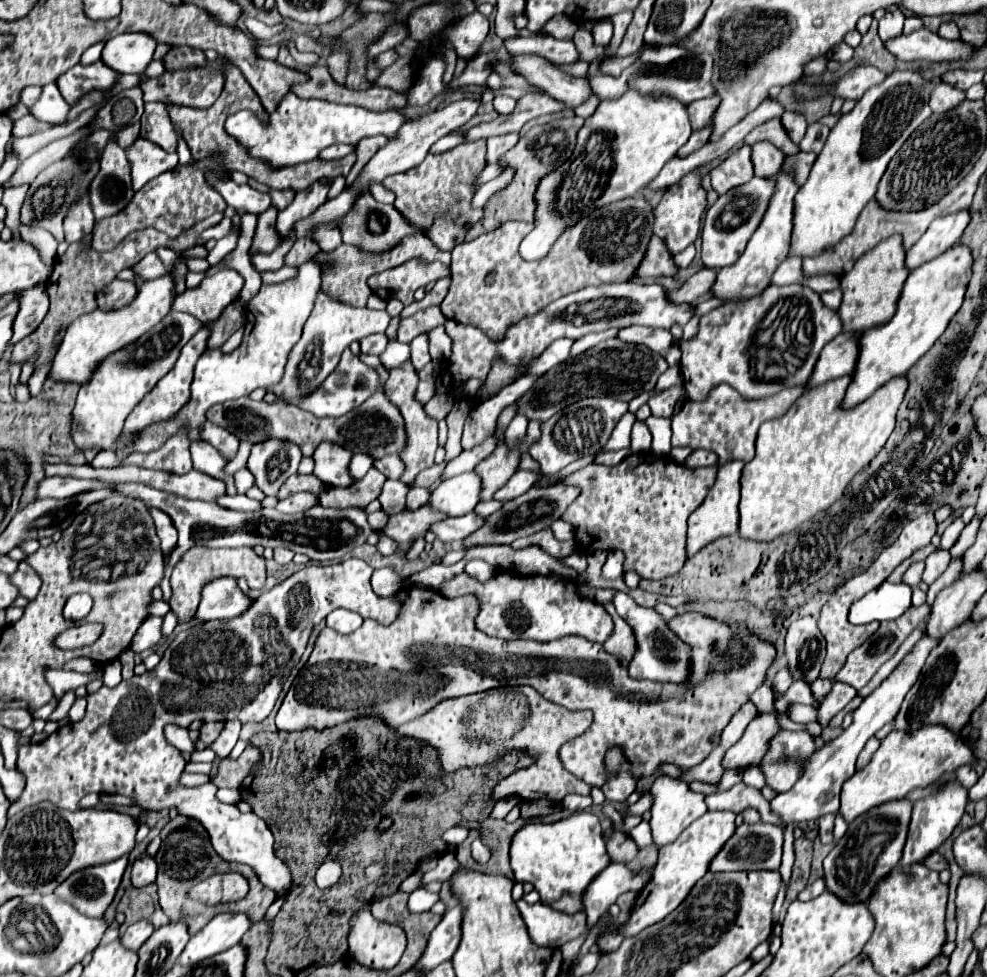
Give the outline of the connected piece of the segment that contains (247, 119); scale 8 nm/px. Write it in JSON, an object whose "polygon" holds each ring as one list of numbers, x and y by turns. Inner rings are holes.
{"polygon":[[288,94,276,112,270,114,270,122,262,124,252,112,240,110,232,114,226,120,226,132,234,136,240,144,244,144,252,156,264,158,272,162,274,168,282,166,294,166,300,162,308,162,318,158,318,154,336,144,358,144,360,138,366,136,378,136,384,134,388,138,396,138,398,130,410,122,408,116,404,116,398,110,386,110,386,112,370,112,360,106,350,106,350,104,332,104,326,100,316,100,316,98,300,98,296,94]]}

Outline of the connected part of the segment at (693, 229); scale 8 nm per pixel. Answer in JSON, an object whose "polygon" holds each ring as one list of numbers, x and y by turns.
{"polygon":[[690,172,684,176,678,184,670,186,660,204,654,208,656,212,656,224,654,224,654,234,660,236,672,254,682,252,688,244,692,244,700,232,700,218,706,210,706,192,700,186,700,176,698,172]]}

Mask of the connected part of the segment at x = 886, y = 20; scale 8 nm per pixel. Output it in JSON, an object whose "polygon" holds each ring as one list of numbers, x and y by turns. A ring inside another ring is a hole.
{"polygon":[[892,10,892,12,886,12,882,18,880,18,880,28,878,28,878,34,880,38,886,42,886,40,892,40,896,36,902,34,902,28,904,28,904,12,902,10]]}

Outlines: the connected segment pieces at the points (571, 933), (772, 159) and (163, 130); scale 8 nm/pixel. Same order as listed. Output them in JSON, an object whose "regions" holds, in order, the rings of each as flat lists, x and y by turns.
{"regions":[[[518,900,518,908,522,914,522,920,528,926,530,938,538,946,556,948,582,934,592,932,592,928,586,924,584,910,576,912,576,914,566,914,566,912,554,910,548,904,542,904,542,902,528,904,524,900]],[[754,142,752,144,752,164,756,176,776,176,780,172,782,154,772,142]],[[148,102,140,122,142,122,142,132,140,132,142,138,160,144,168,152,176,150,178,136,162,102]]]}

